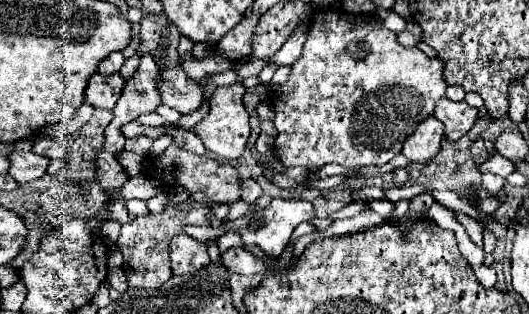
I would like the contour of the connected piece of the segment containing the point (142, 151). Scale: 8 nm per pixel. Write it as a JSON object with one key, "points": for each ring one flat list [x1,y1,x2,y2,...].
{"points":[[137,136,137,138,131,138,131,140,125,142,125,150,131,150,131,152,135,152,135,154,139,154,139,156,145,158,149,154,151,144,153,144,153,138,149,138,149,136]]}

